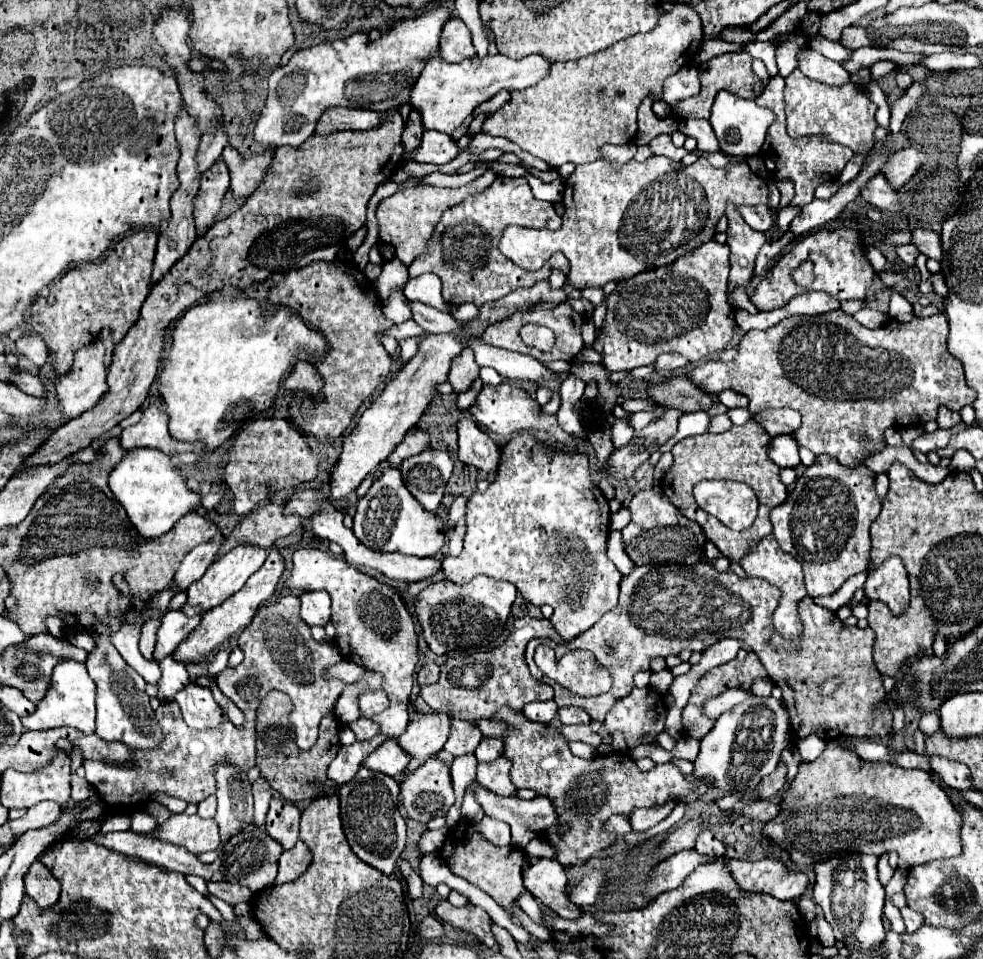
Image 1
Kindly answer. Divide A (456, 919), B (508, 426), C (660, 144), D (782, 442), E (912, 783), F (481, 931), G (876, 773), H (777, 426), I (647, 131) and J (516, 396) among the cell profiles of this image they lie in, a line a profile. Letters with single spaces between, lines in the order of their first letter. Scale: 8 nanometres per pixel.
A F
B J
C
D
E G
H
I

